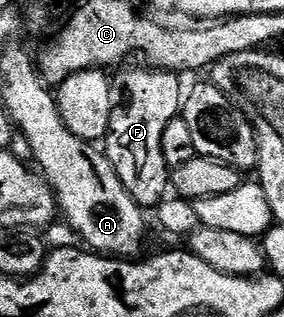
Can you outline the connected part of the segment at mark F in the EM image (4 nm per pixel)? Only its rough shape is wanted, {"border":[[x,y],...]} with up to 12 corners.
{"border":[[140,66],[113,107],[106,155],[145,210],[164,203],[162,133],[181,77]]}

